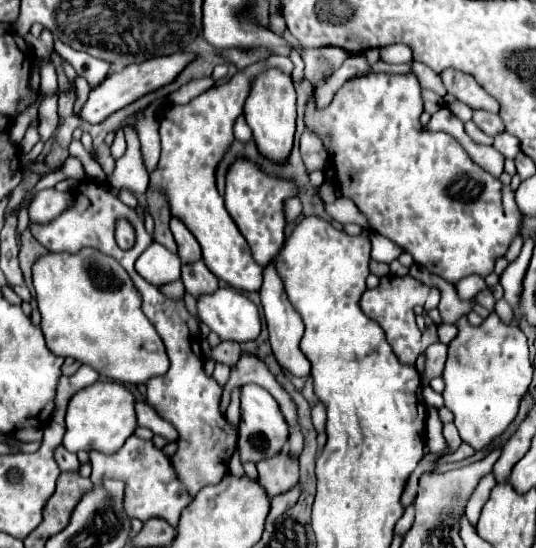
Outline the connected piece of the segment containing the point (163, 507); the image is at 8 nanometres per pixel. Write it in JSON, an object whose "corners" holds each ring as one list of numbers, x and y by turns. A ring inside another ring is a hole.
{"corners":[[136,435,128,437,122,449,118,449,114,455,104,453,90,453,92,463,92,475,90,481,100,487,106,477,118,477,124,481,124,511,130,519,148,521,152,517,164,519,172,527,178,525,180,511,192,501,186,489,182,489,182,483,176,479,174,467,170,465,170,457,166,457,160,449,152,445,152,441,138,439]]}

